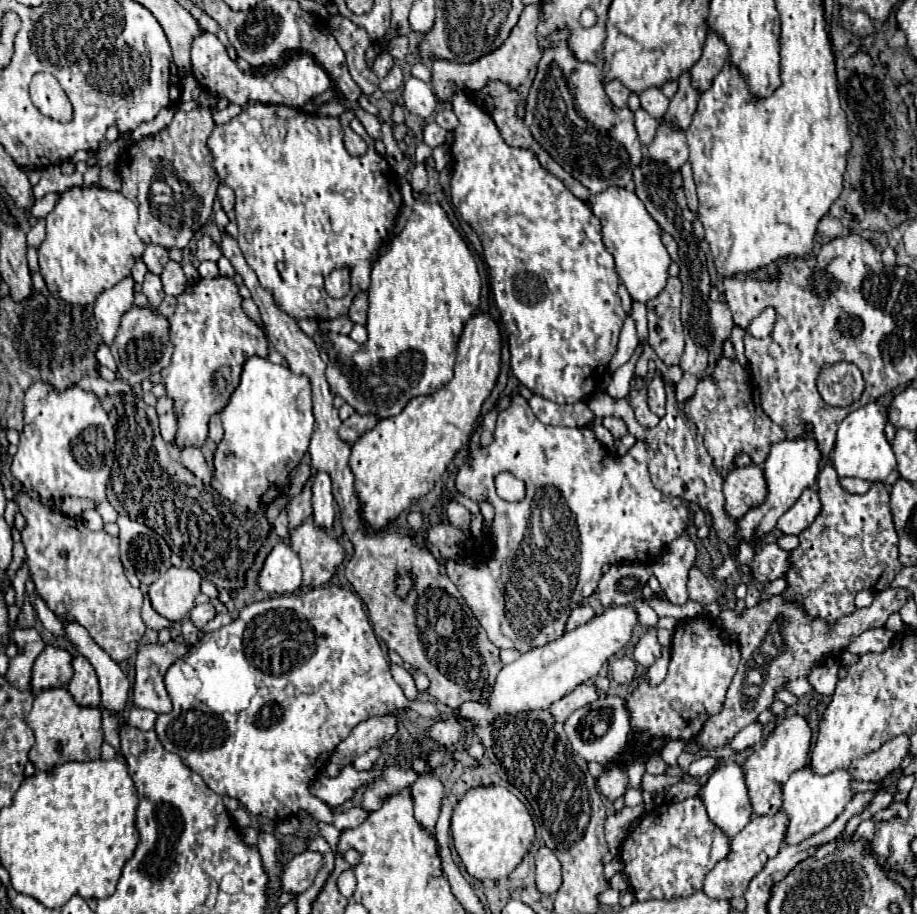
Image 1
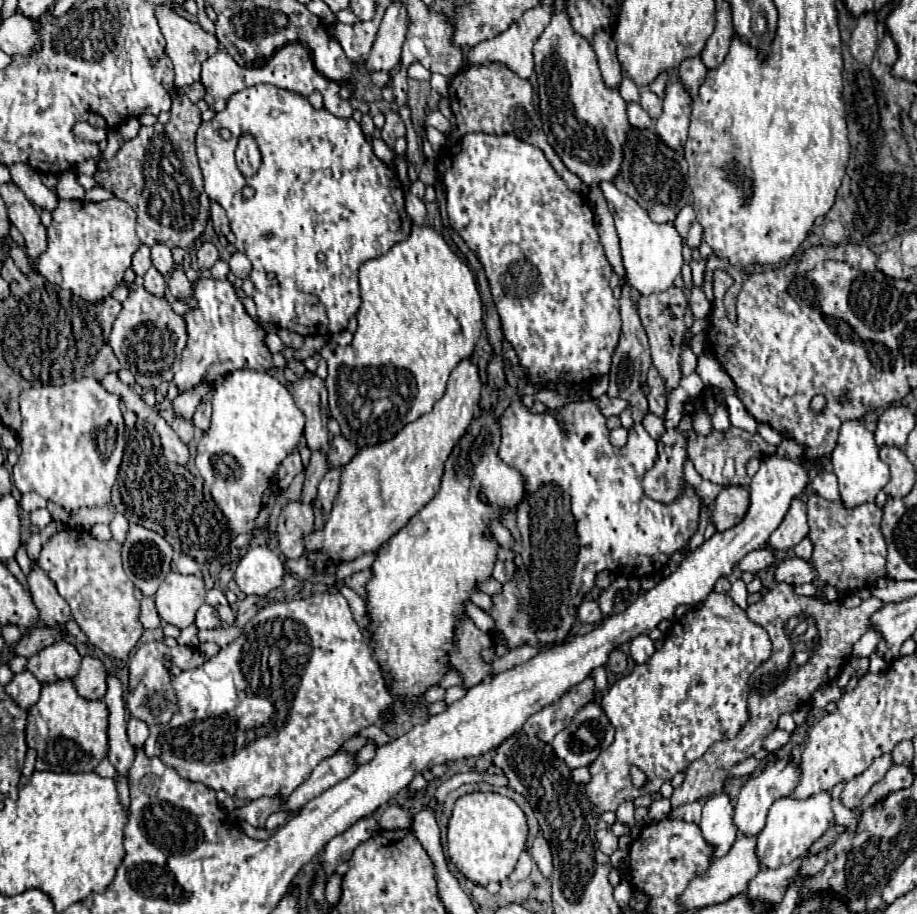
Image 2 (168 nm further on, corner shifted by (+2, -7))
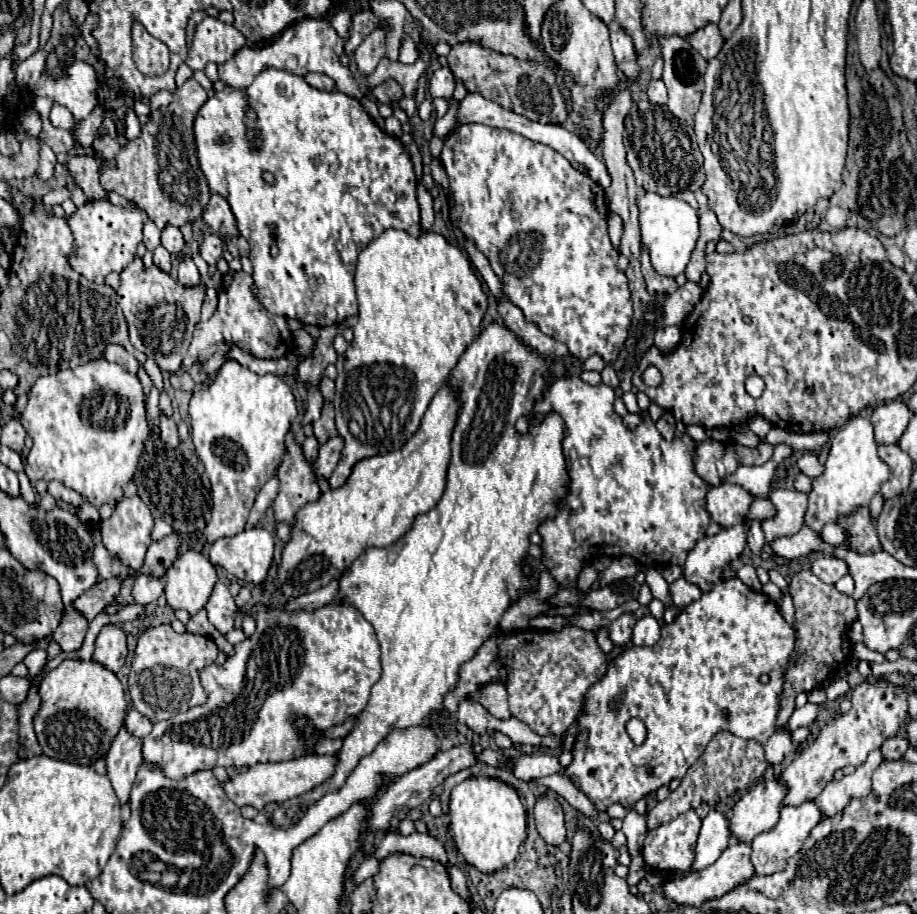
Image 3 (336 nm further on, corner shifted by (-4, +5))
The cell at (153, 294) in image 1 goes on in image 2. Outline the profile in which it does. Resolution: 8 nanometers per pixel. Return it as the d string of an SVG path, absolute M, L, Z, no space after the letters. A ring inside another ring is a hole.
M154 266L144 274L144 288L146 288L148 292L152 292L154 296L164 296L164 292L166 292L164 276L162 276Z

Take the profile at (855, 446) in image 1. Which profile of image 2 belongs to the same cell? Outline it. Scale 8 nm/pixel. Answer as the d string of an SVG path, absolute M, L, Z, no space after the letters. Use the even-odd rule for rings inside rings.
M844 422L840 428L838 444L832 452L832 466L834 474L838 478L838 490L840 490L840 502L842 506L856 508L864 502L874 502L876 494L888 484L890 470L878 456L878 446L874 442L874 434L868 432L860 422Z

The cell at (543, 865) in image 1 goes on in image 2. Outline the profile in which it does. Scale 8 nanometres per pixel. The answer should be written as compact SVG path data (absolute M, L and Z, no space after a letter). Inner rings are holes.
M538 834L538 836L534 838L534 844L532 844L530 854L532 854L534 862L538 864L540 872L542 872L546 878L550 878L550 874L552 874L552 852L550 852L550 844L546 842L546 838L544 838L542 834Z

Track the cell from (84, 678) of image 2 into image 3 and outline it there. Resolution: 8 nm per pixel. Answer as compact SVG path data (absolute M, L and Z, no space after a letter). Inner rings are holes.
M108 624L100 630L96 644L94 644L94 656L92 660L108 668L110 672L118 672L124 666L126 660L126 636L120 628Z

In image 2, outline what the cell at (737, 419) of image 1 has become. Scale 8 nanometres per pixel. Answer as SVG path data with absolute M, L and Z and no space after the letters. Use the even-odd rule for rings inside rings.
M730 428L730 432L726 432L726 434L720 434L716 430L712 430L712 434L706 436L706 438L696 436L694 432L690 432L690 438L688 438L688 456L690 456L692 464L694 464L694 468L698 470L698 474L704 480L710 480L710 482L722 484L722 486L726 486L726 484L738 484L738 486L746 488L750 484L750 478L746 474L746 462L750 458L754 458L754 456L764 460L764 458L772 456L774 452L776 452L776 446L770 446L768 442L764 442L760 434L748 434L748 432L738 430L738 428ZM726 458L730 458L734 462L734 476L732 476L732 480L724 478L724 474L722 474Z

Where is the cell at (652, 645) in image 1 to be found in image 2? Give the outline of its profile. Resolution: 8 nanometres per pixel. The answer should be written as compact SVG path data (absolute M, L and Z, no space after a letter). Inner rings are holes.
M640 634L638 638L634 638L634 642L630 642L630 656L636 664L646 662L654 654L654 650L654 642L648 638L648 634Z

